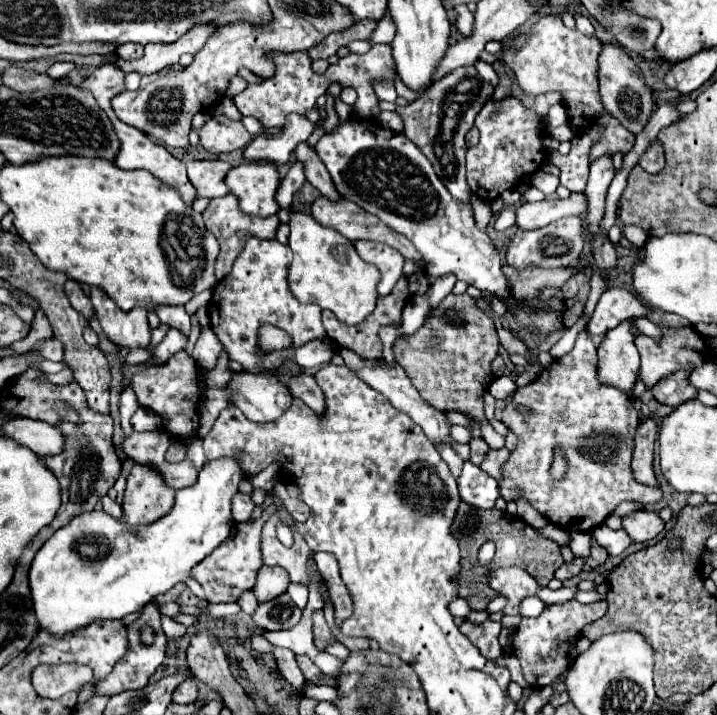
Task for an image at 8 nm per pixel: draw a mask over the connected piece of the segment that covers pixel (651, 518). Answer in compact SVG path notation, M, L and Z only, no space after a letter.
M634 511L622 519L632 541L650 541L664 531L664 521L654 511Z

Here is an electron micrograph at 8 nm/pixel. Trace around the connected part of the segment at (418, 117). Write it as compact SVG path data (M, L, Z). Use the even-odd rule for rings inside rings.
M468 65L468 67L458 67L440 81L434 81L426 91L420 93L420 97L414 103L396 109L396 113L402 115L406 125L404 135L414 145L418 145L418 149L428 157L438 179L446 185L446 189L464 203L470 201L470 187L466 183L466 167L464 167L468 151L464 135L474 125L474 117L480 113L480 109L492 97L492 93L494 87L478 75L474 65Z

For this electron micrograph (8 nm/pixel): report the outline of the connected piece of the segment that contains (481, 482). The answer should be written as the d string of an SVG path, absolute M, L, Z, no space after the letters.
M464 463L462 475L458 479L458 489L460 497L464 503L474 505L474 507L484 507L492 509L496 499L498 499L498 483L494 477L484 473L478 465L474 463Z

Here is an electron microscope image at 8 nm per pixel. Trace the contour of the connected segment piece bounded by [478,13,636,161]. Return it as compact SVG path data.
M552 13L540 15L540 19L522 35L524 36L513 39L507 45L508 39L504 39L502 41L504 51L500 50L494 55L483 51L478 60L492 64L501 60L502 57L502 61L516 73L520 89L530 97L536 97L548 91L558 91L562 97L562 105L566 109L568 121L578 131L578 135L588 133L594 125L604 127L600 139L592 145L590 161L596 161L604 155L608 157L616 153L626 155L634 147L636 137L628 129L624 129L620 121L616 121L612 115L606 113L598 93L598 55L602 51L602 43L596 37L588 37L588 35L582 35L580 31L566 29L562 19Z

